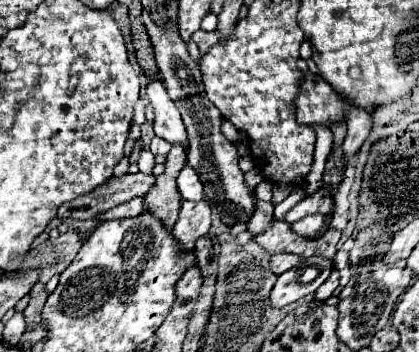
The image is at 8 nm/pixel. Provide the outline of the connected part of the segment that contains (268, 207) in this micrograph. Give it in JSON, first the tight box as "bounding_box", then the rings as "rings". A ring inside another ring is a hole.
{"bounding_box":[247,199,273,237],"rings":[[[255,199],[255,215],[251,215],[249,223],[247,223],[247,229],[249,233],[255,237],[259,233],[263,233],[271,223],[273,223],[273,203],[267,203],[267,201],[259,201]]]}

